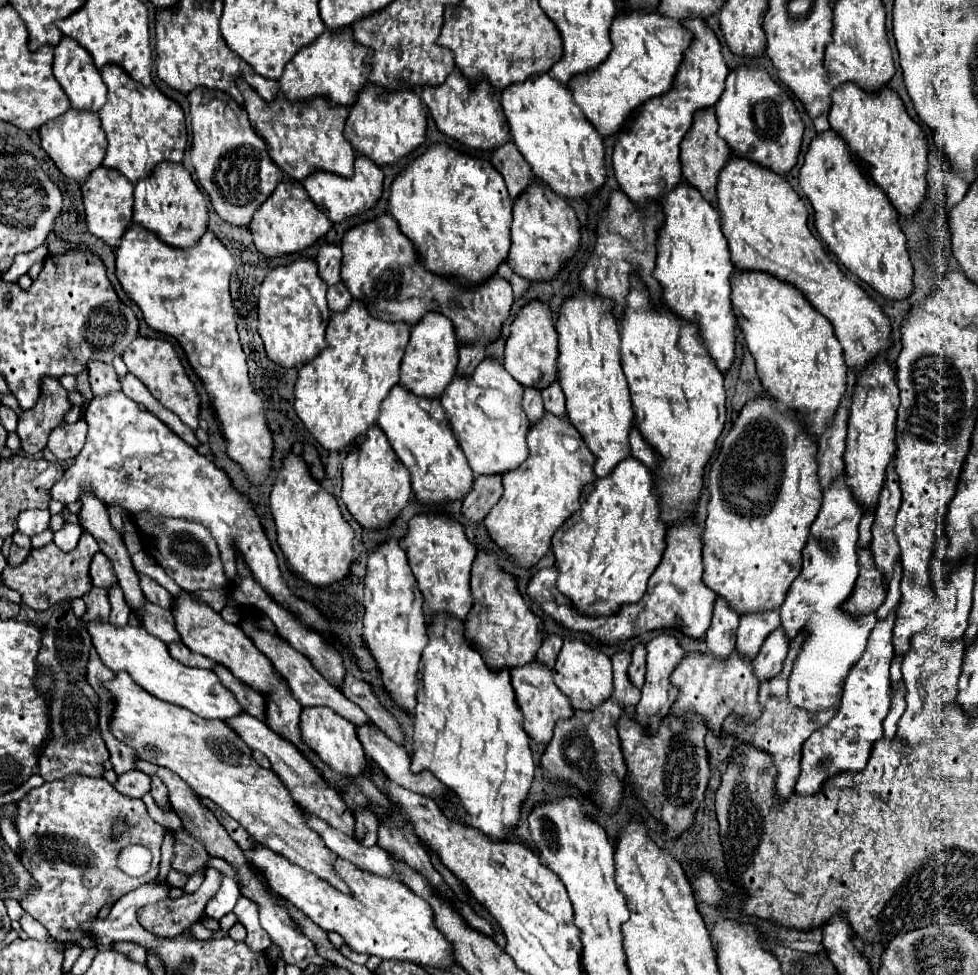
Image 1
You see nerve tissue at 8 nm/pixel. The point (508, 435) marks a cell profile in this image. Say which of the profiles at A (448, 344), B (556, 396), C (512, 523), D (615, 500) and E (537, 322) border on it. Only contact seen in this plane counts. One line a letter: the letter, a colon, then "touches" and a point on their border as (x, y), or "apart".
A: touches (445, 387)
B: apart
C: touches (528, 453)
D: apart
E: touches (512, 376)

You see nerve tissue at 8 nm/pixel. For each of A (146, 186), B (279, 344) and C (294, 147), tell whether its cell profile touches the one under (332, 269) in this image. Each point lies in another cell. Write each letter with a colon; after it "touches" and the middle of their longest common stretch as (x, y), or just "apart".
A: apart
B: touches (319, 275)
C: apart

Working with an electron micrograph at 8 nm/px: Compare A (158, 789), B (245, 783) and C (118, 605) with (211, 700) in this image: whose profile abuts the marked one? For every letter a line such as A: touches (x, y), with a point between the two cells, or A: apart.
A: apart
B: touches (166, 700)
C: touches (115, 626)

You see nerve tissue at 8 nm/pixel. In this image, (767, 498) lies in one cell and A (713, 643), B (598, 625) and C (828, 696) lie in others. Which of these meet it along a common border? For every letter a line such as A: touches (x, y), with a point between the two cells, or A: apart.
A: touches (729, 605)
B: touches (703, 567)
C: touches (801, 550)

